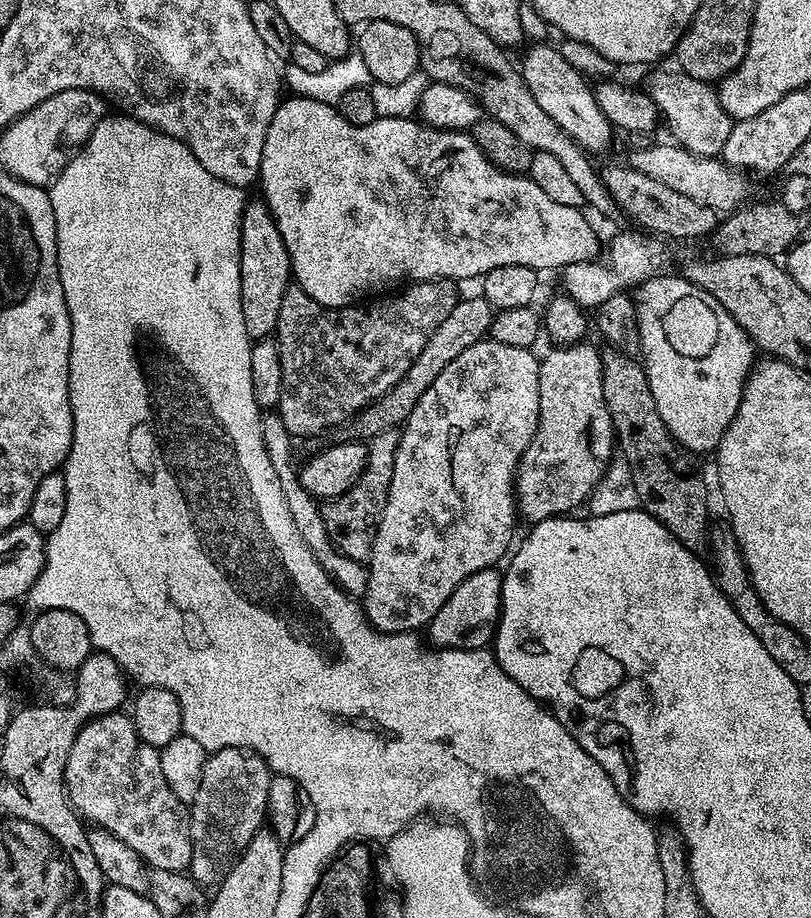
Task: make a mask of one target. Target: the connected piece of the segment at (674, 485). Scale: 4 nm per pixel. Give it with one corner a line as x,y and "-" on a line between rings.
617,350
605,351
602,355
602,394
606,394
606,406
612,415
612,431
616,434
616,443
624,451
622,457
629,463
633,472
634,485
638,488
643,511
658,521
686,550
697,554
709,551
708,534
708,484
696,465
697,457
681,444
673,440
670,430
666,430
666,422
662,422
662,414
658,414
658,406
654,406
654,394
650,394
650,382
644,372
643,363
635,355
628,355

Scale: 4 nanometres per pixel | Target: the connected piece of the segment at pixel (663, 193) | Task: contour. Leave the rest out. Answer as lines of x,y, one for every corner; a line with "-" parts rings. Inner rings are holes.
612,164
608,169
603,169
604,185
606,190
610,190
617,209
621,213
625,212
630,219
641,224
642,227
649,228
644,230
649,233
657,232
657,234
652,233
657,237
669,236
672,240
696,240
699,236
708,238
717,231
716,209
702,206
702,202
694,202
694,198
686,198
686,194
678,194
678,190
670,190
670,186
662,186
662,182
654,178
646,178
646,174
621,164

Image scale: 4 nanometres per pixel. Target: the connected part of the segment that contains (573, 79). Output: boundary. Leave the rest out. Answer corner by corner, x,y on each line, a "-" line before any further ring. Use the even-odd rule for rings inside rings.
533,43
524,61
519,61
518,67
526,86
530,86
530,94
534,94
538,106
542,106
542,110
554,118
556,125
585,152
595,154
606,151
612,144
614,129
598,106
593,85
582,74
578,74
578,70
574,70
566,58
562,58
559,47
552,45
551,48
549,44

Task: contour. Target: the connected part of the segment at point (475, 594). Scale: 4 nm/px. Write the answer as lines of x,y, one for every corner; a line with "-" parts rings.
495,567
478,570
454,590
454,594
434,614
431,624
427,625
426,633
433,640
437,649
442,648
482,648
487,649
496,635
496,624
500,620
502,606
502,576

